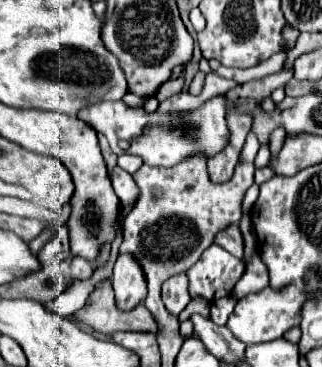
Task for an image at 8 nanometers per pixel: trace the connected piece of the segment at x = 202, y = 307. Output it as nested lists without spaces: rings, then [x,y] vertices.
[[[193,298],[193,300],[187,304],[187,308],[181,312],[179,320],[183,322],[183,320],[187,320],[191,314],[205,314],[205,316],[209,316],[209,302],[205,302],[205,300],[201,300],[201,298]]]

